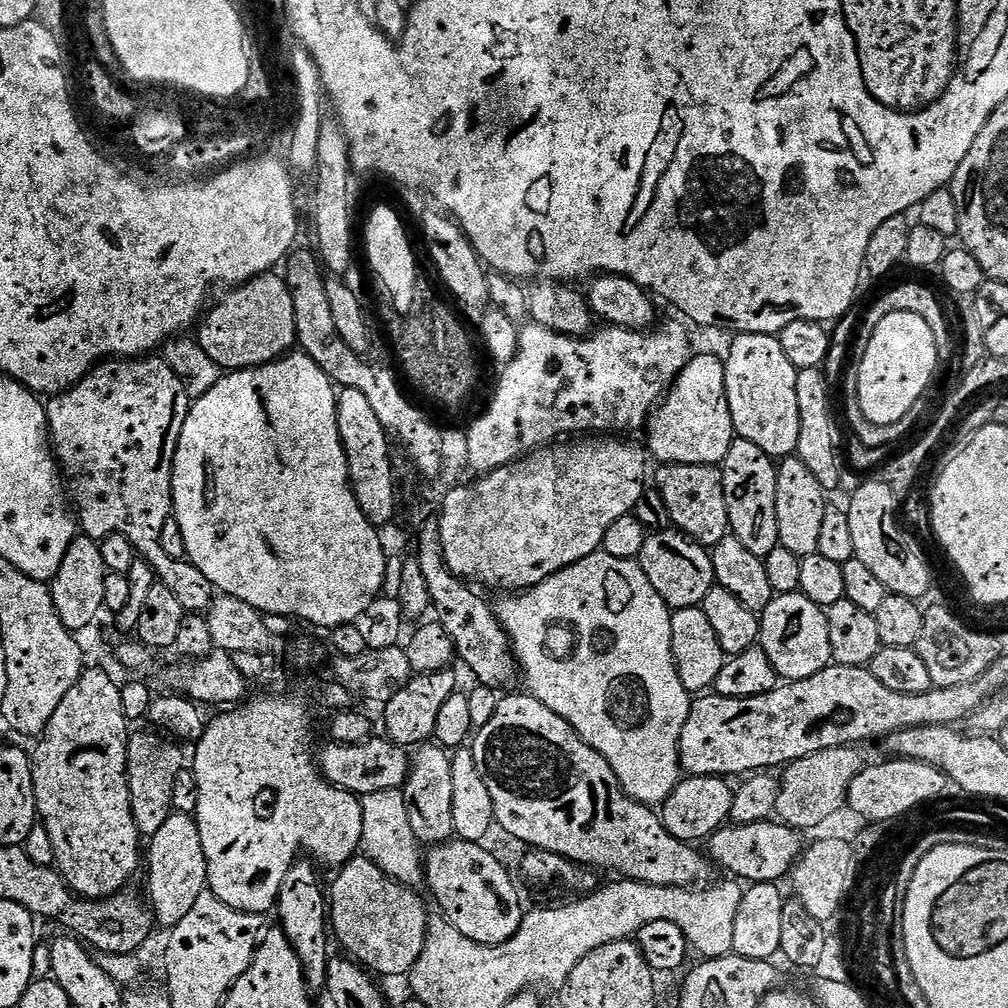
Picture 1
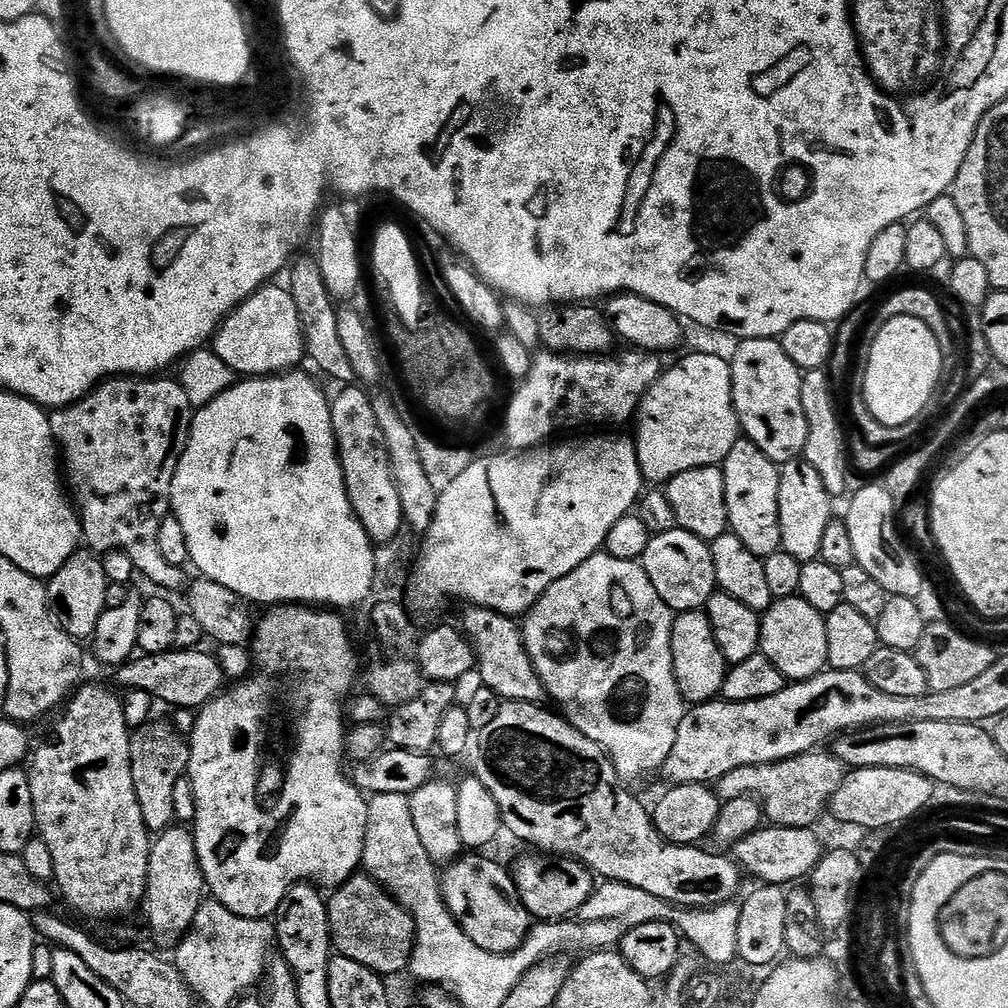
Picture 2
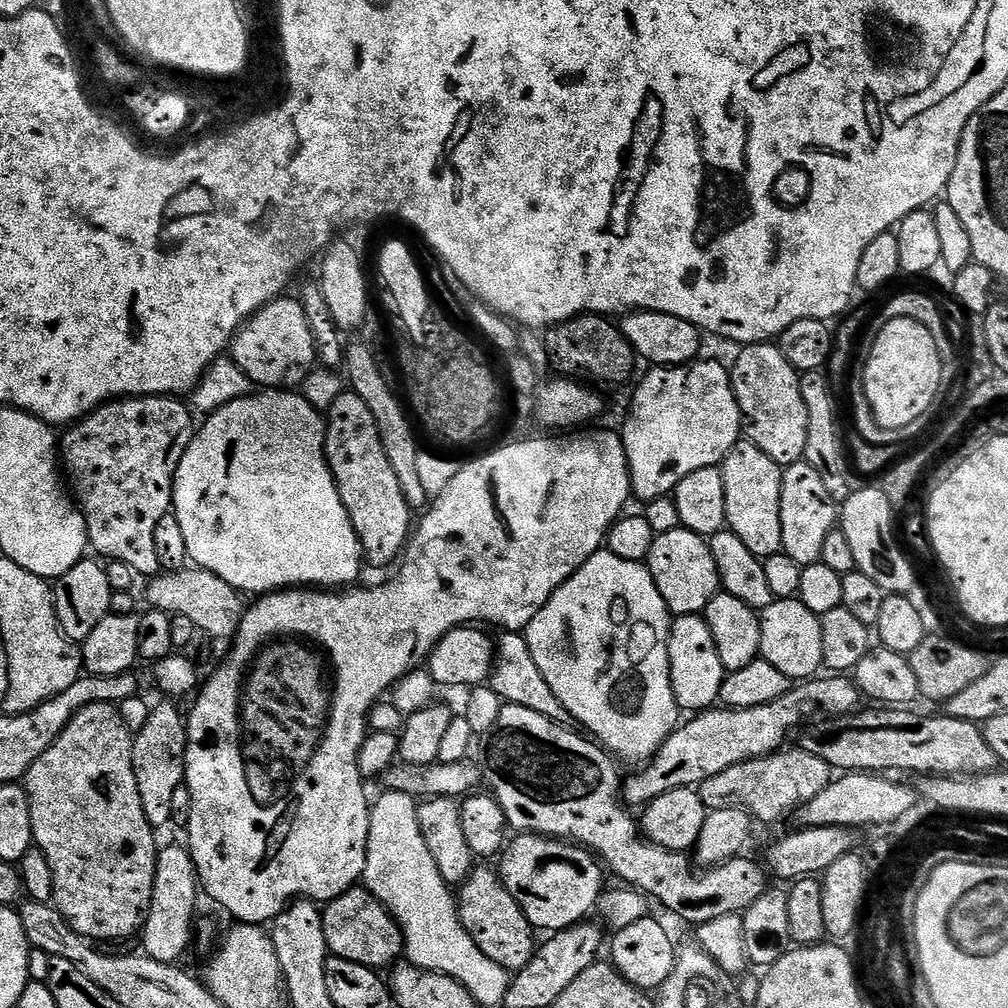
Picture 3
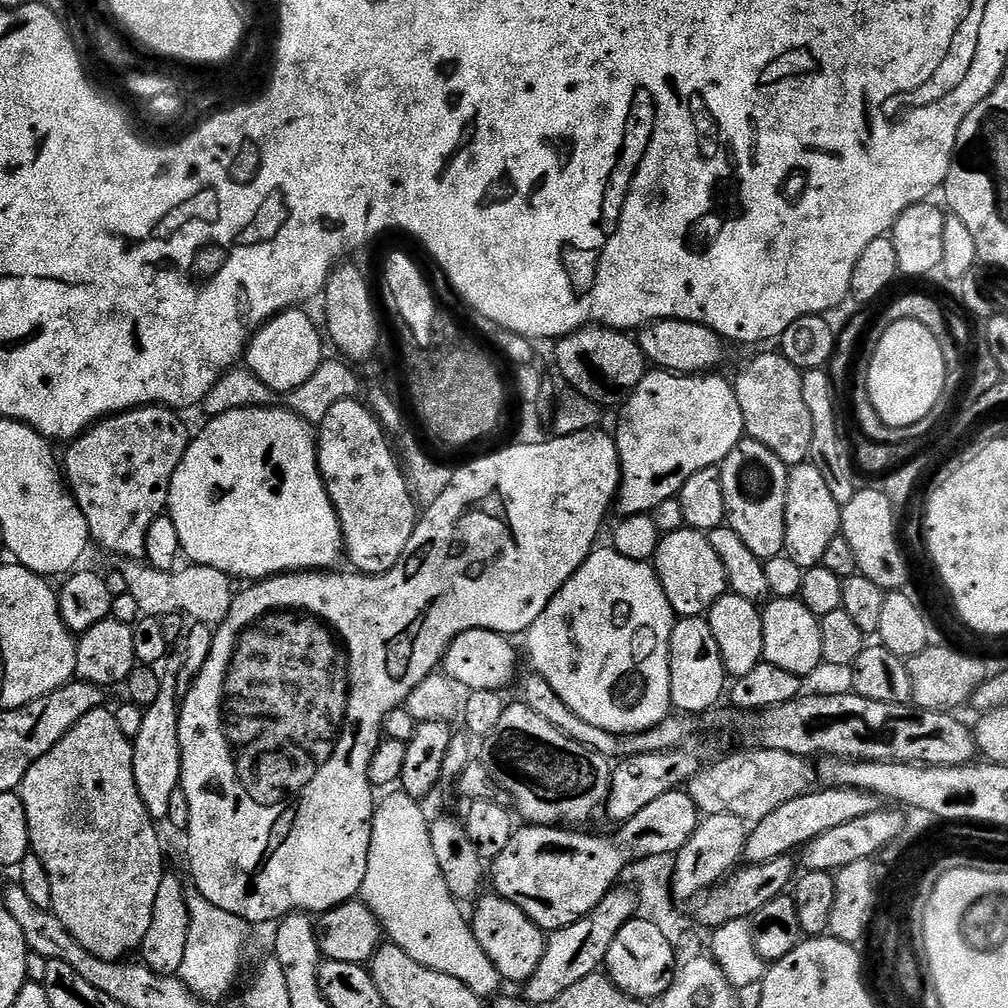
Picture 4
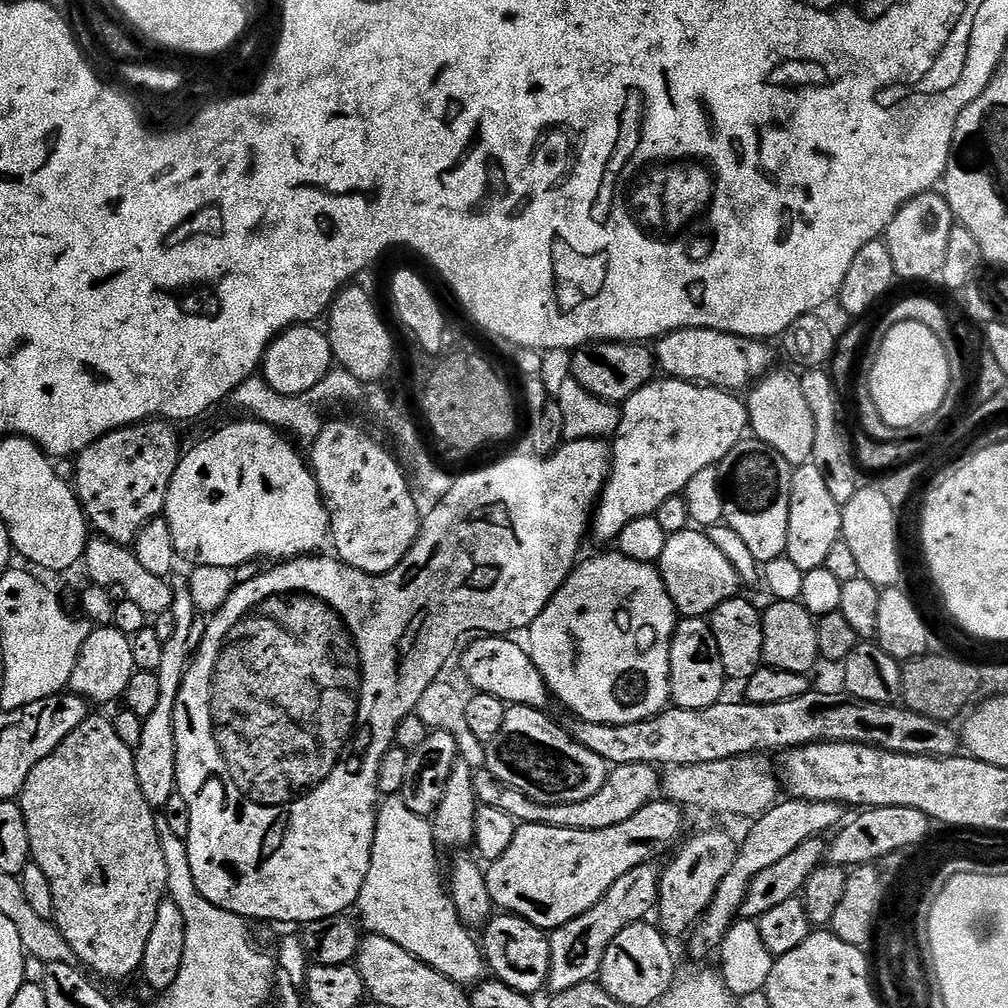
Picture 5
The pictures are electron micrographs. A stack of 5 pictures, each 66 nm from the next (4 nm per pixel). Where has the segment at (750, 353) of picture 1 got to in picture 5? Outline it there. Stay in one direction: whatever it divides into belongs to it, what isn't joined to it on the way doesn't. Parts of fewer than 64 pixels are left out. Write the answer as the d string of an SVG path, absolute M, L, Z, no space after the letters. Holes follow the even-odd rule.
M773 370L751 385L748 394L746 403L751 435L774 449L788 464L809 463L814 450L814 414L810 414L810 402L806 402L806 394L802 394L800 376Z

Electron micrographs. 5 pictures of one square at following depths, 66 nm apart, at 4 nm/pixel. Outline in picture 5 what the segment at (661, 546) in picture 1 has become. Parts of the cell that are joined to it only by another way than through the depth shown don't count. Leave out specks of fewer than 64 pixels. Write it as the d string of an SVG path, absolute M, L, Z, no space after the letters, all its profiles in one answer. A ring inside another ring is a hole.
M689 530L669 536L666 550L662 550L662 558L658 561L658 571L677 613L684 618L707 617L718 606L722 606L722 602L737 596L742 587L740 575L736 573L734 566L730 566L730 562L719 552L718 546L714 546L714 542L710 542L707 534L700 530Z

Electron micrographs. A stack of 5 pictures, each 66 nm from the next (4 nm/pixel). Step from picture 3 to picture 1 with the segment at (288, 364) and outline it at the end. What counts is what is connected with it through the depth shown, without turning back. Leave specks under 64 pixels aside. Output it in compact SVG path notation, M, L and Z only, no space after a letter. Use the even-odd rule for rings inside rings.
M283 275L256 276L229 292L232 292L229 296L222 297L213 308L211 305L207 309L199 325L198 343L214 362L218 362L221 370L257 368L293 351L296 344L294 298Z

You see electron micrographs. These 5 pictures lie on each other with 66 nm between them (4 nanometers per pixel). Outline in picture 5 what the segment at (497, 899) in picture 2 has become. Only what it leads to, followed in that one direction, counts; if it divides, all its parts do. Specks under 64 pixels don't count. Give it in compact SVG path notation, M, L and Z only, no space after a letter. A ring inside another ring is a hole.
M496 914L484 925L482 929L482 951L491 975L501 980L506 986L510 986L516 992L520 992L529 998L535 997L535 992L544 992L548 987L548 975L550 974L550 946L549 937L541 929L535 928L530 922L526 922L521 916L511 914Z

